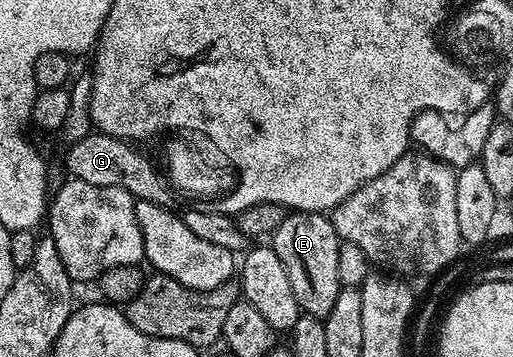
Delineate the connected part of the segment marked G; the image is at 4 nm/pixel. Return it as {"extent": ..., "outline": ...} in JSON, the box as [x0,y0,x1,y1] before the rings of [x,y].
{"extent":[66,131,176,205],"outline":[[[93,131],[84,138],[71,143],[67,149],[66,166],[73,179],[89,182],[92,186],[120,186],[132,193],[135,200],[173,205],[176,193],[170,187],[165,175],[158,176],[158,168],[146,156],[137,152],[137,147],[112,135]]]}

